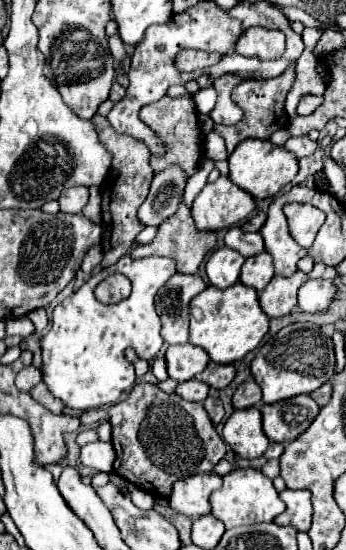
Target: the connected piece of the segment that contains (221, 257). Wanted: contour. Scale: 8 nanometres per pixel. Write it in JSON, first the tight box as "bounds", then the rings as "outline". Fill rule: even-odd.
{"bounds":[205,248,245,290],"outline":[[[231,248],[215,250],[209,256],[207,266],[205,266],[209,282],[219,290],[225,290],[225,288],[233,286],[239,280],[239,272],[241,272],[243,262],[245,262],[245,258]]]}

